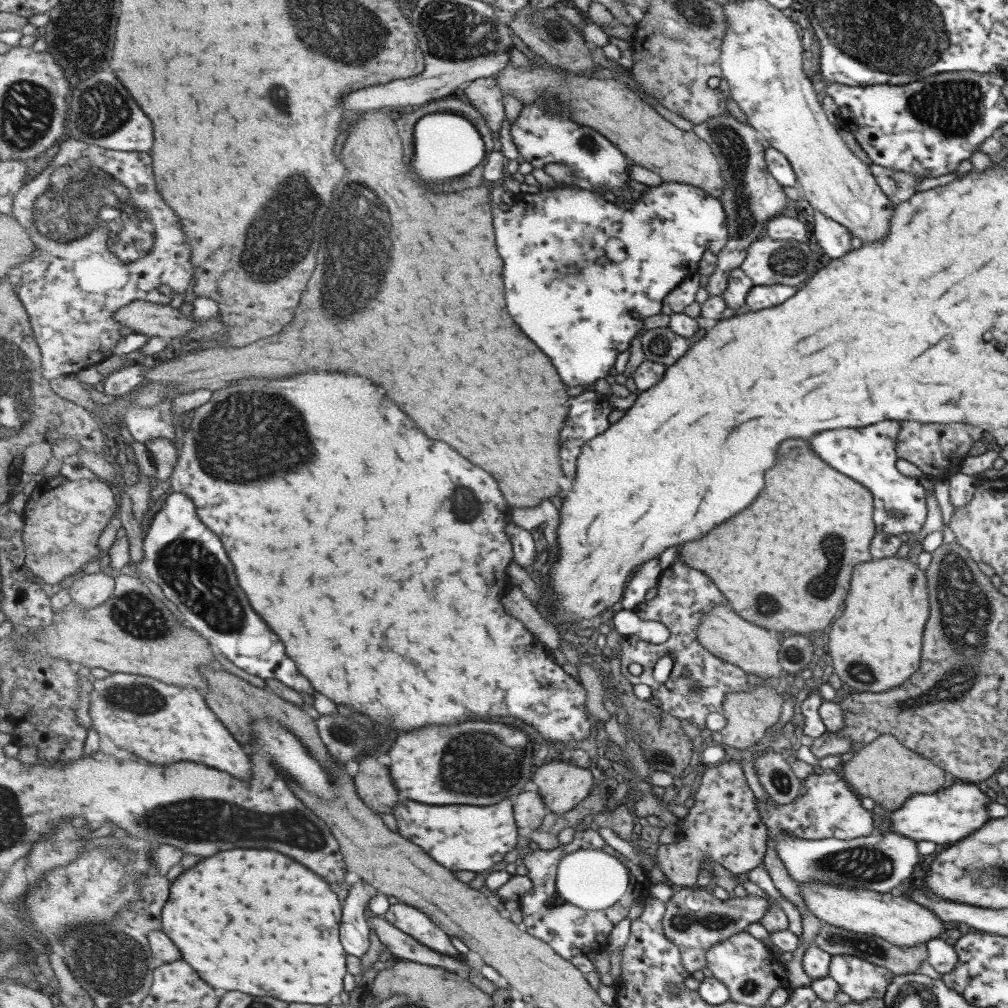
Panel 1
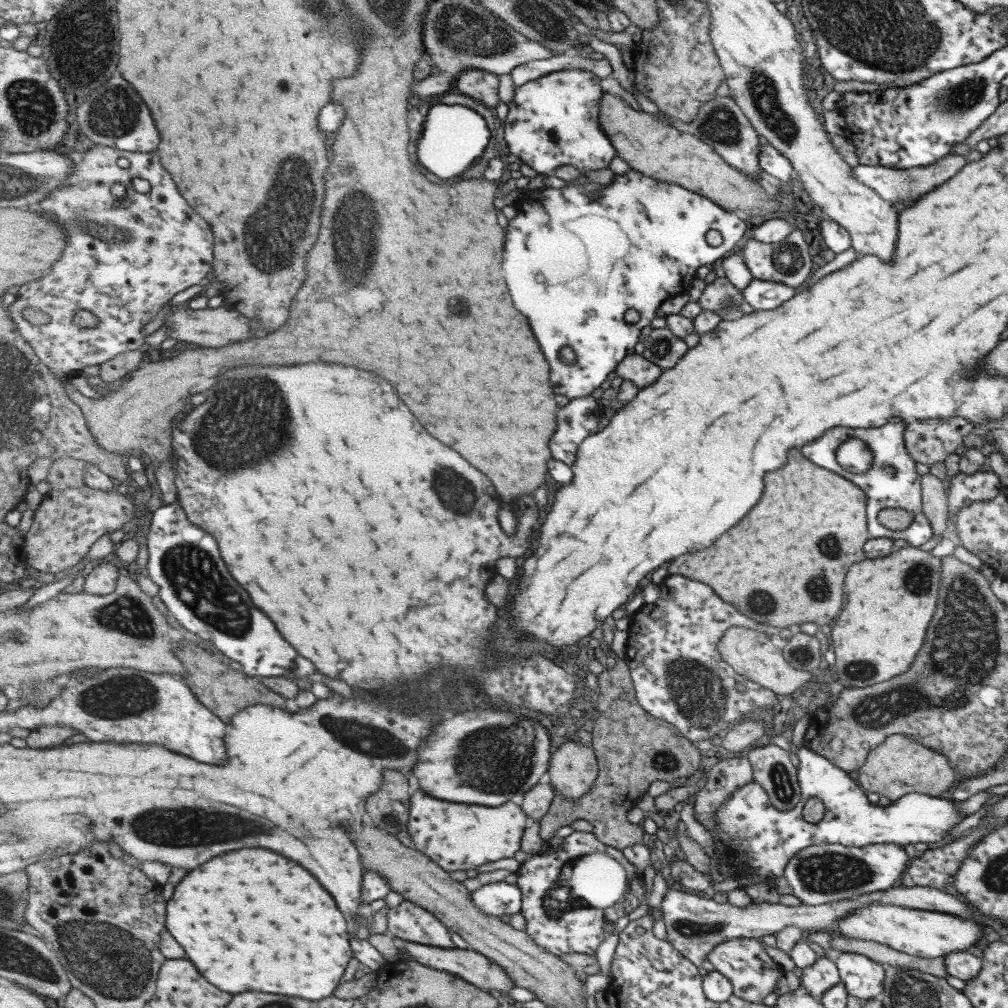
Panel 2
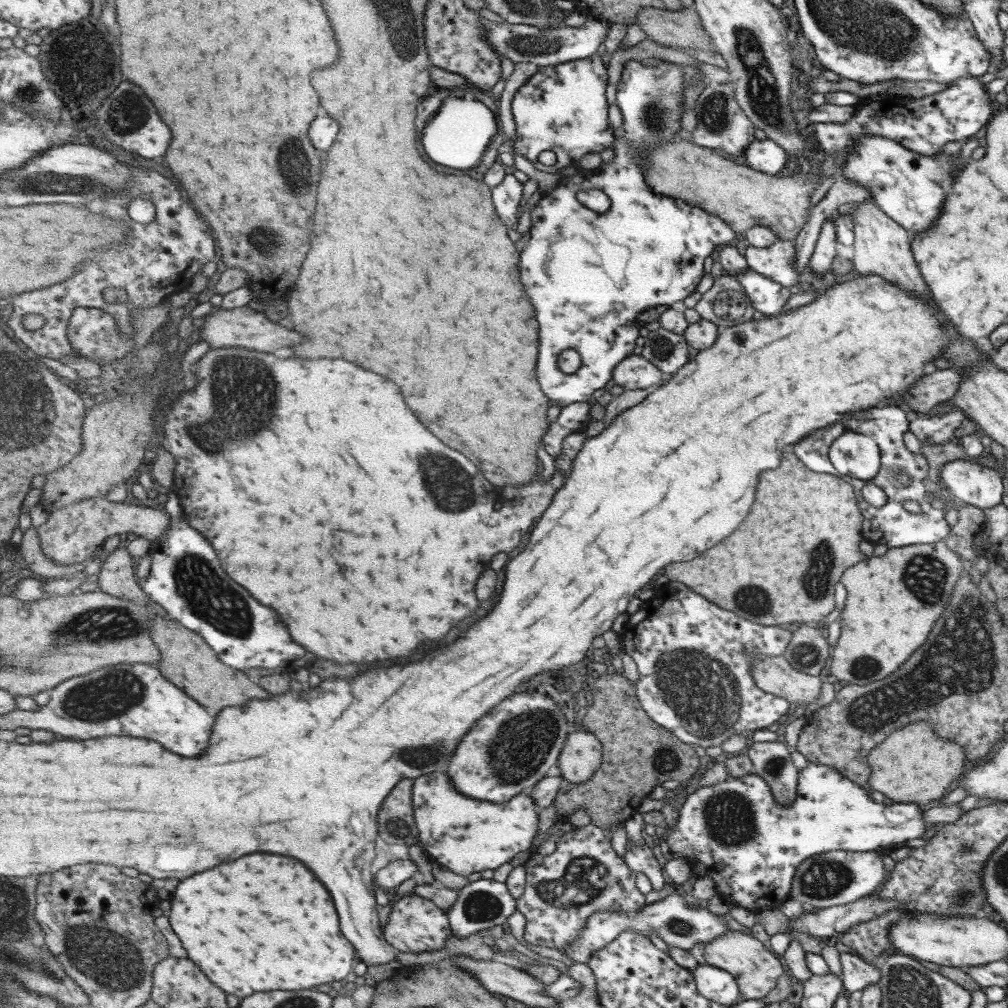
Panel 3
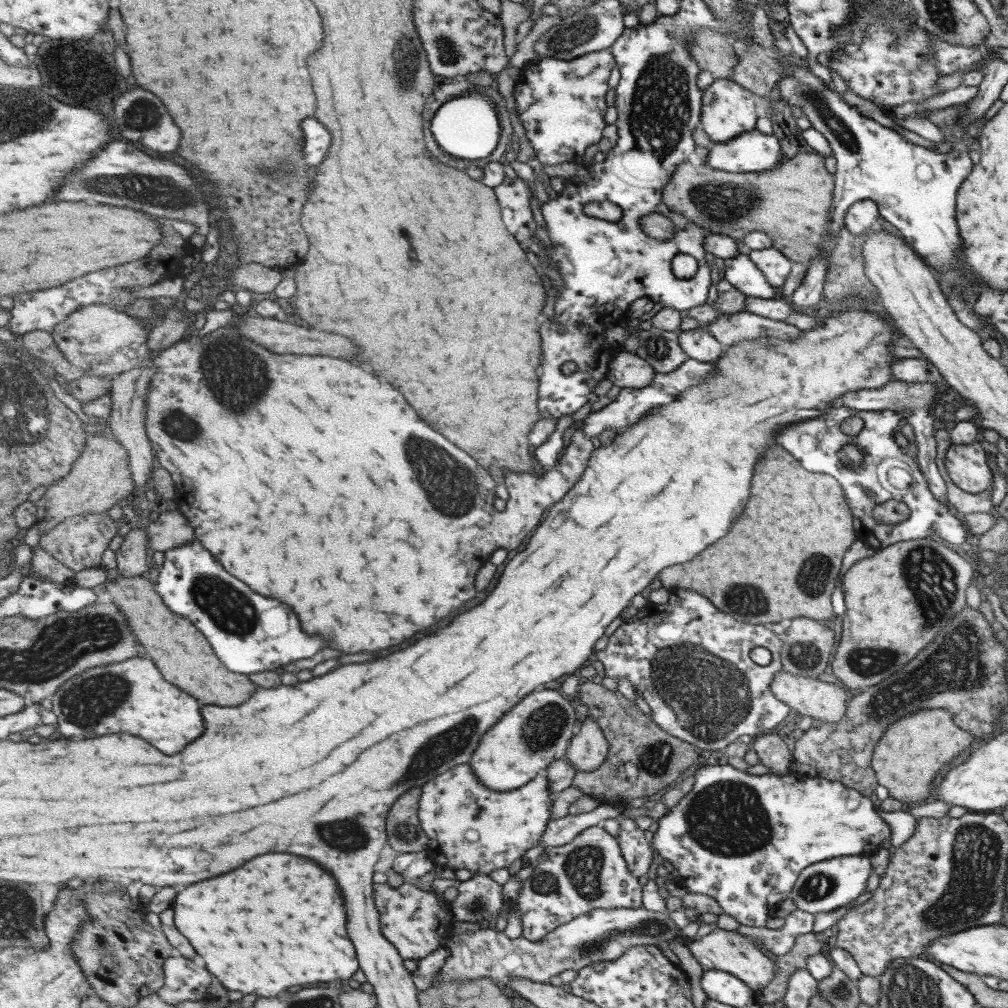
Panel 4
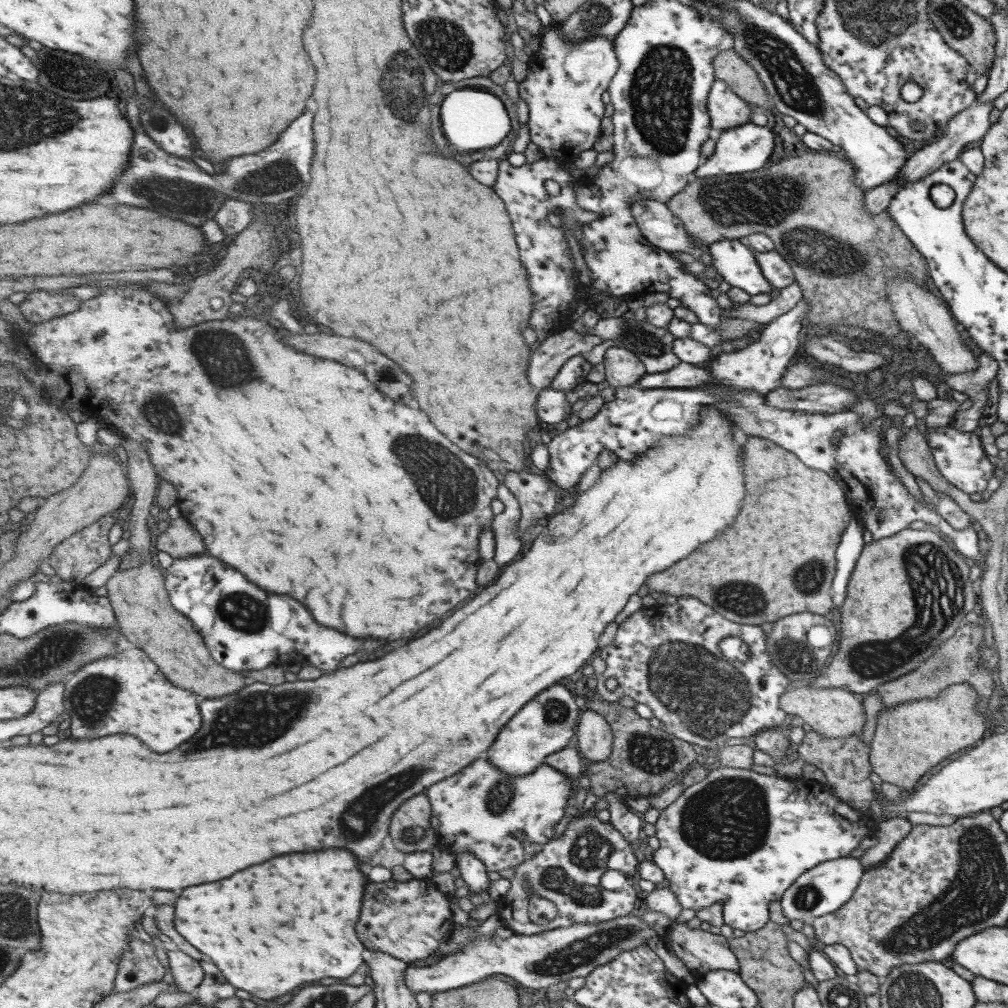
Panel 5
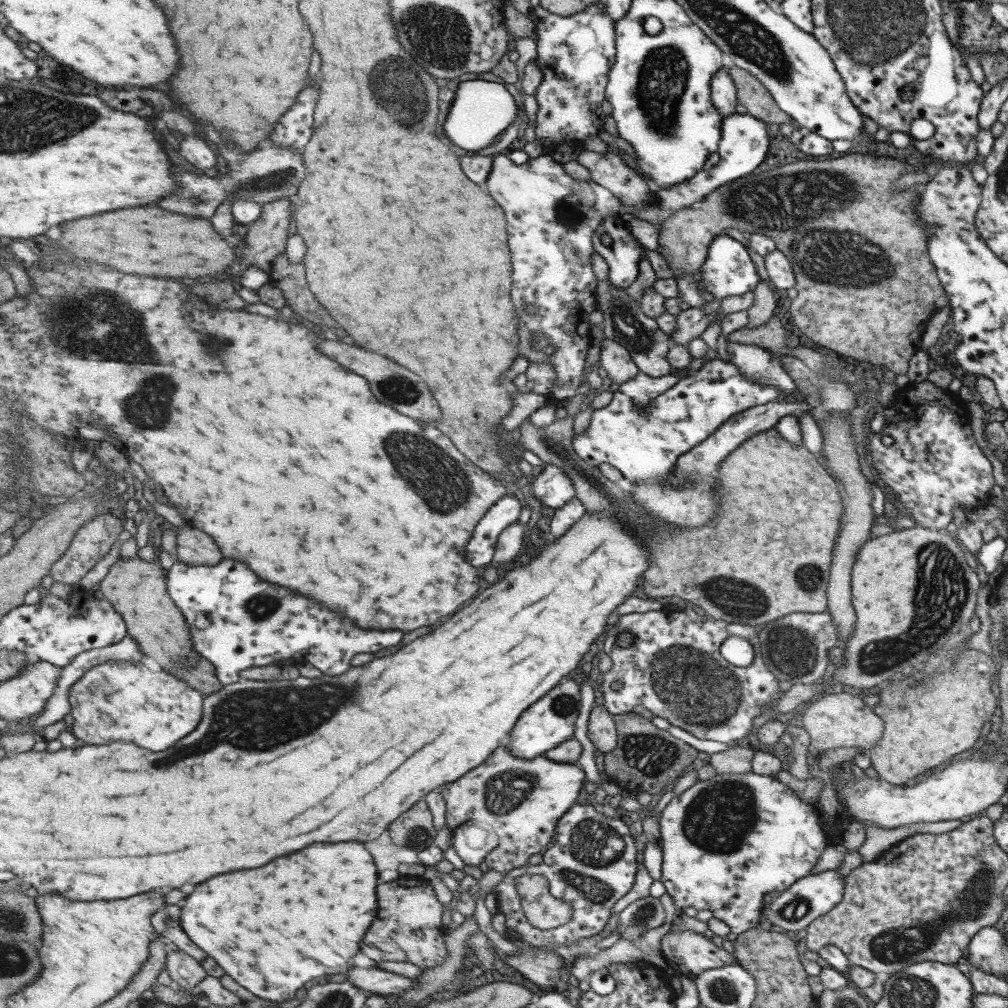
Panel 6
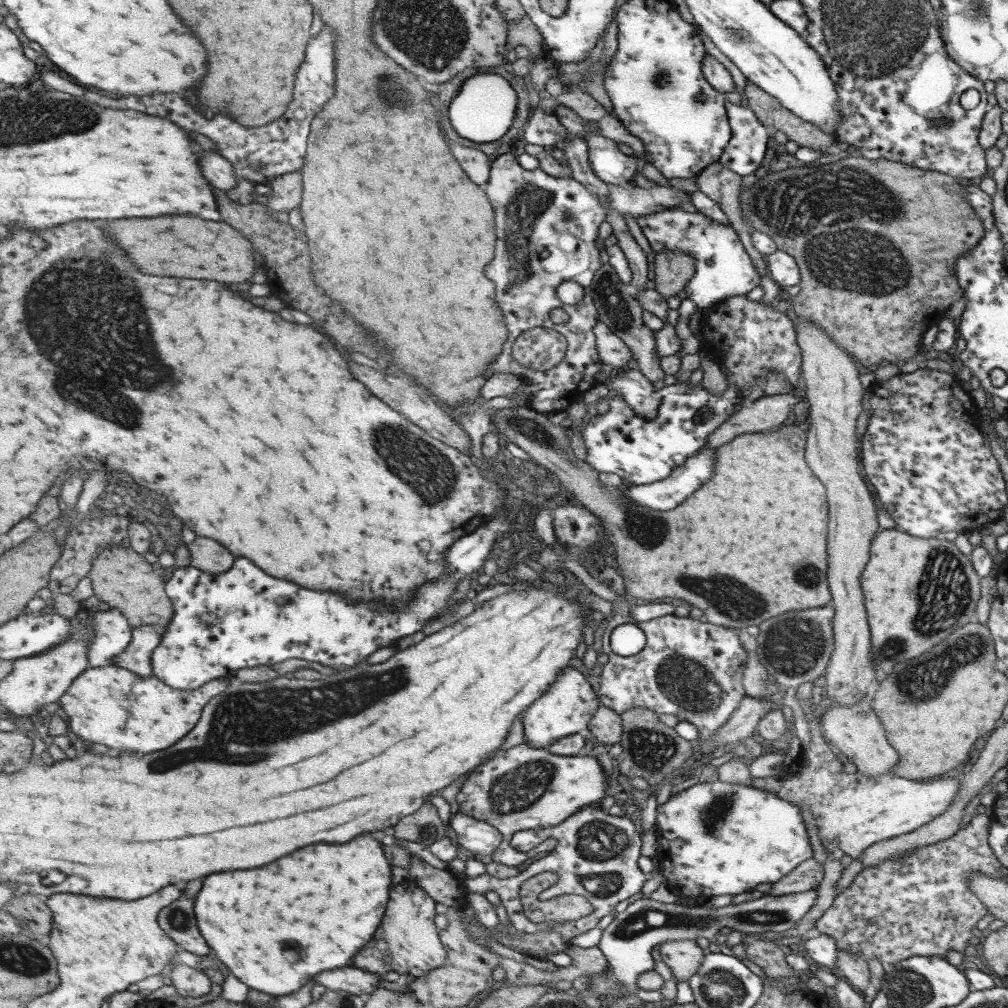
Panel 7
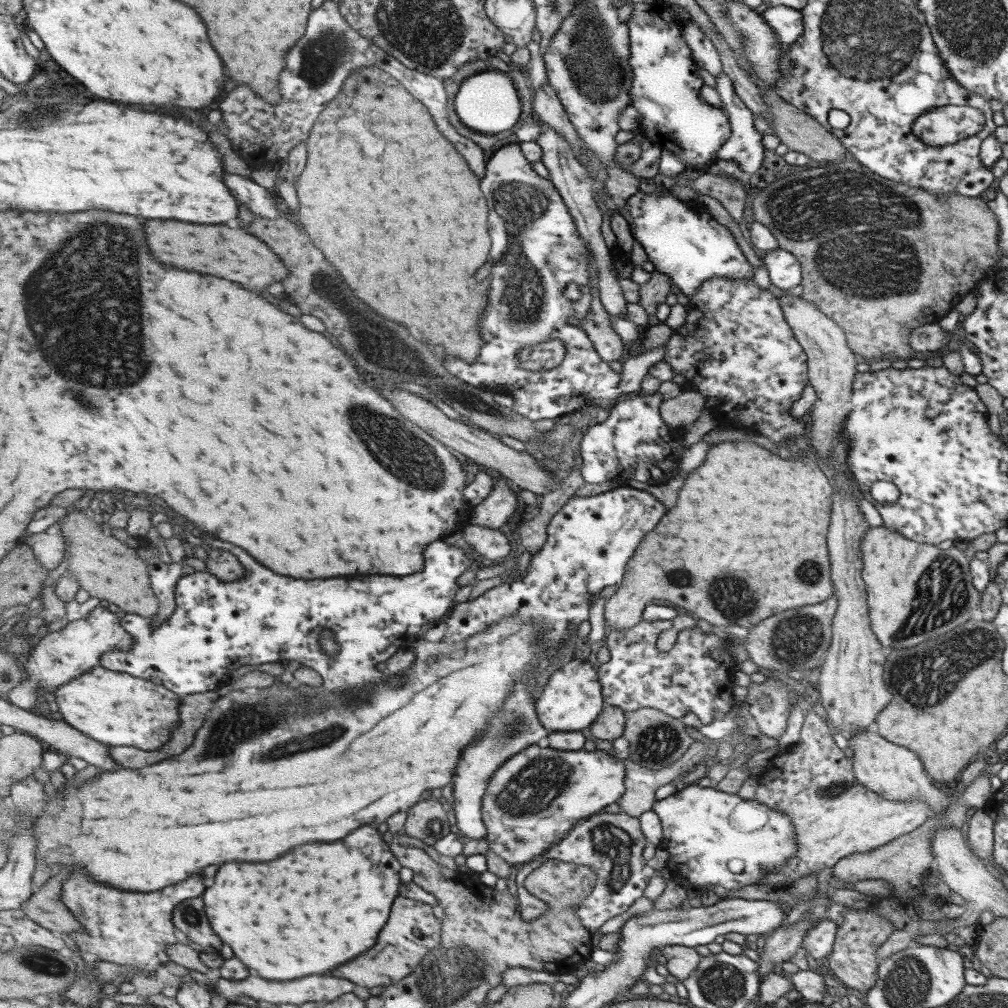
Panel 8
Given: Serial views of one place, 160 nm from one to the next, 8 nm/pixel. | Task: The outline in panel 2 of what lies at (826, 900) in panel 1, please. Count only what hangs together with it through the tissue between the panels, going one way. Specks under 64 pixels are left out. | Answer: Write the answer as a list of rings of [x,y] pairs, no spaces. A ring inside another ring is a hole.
[[[873,903],[853,909],[849,915],[840,918],[835,927],[846,938],[877,942],[921,958],[939,958],[975,946],[985,936],[983,926],[979,923],[975,918],[966,919],[951,914]]]

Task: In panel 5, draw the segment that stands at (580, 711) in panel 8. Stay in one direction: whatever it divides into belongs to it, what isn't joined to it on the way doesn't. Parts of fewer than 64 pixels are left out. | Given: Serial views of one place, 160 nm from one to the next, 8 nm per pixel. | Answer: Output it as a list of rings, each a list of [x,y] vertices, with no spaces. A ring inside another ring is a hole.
[[[561,684],[553,685],[528,702],[508,722],[486,757],[508,775],[520,777],[534,773],[553,753],[559,753],[575,743],[579,724],[580,714],[575,702],[575,691]]]

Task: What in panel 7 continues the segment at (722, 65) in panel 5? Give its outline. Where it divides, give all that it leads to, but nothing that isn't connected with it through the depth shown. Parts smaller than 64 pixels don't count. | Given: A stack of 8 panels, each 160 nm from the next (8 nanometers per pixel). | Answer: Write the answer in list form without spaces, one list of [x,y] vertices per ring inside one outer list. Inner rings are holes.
[[[745,79],[745,84],[744,95],[748,100],[749,110],[754,112],[760,123],[770,129],[770,132],[779,130],[798,146],[820,150],[824,154],[834,150],[835,138],[832,134],[823,132],[813,123],[791,113],[775,97],[771,97],[749,80]]]

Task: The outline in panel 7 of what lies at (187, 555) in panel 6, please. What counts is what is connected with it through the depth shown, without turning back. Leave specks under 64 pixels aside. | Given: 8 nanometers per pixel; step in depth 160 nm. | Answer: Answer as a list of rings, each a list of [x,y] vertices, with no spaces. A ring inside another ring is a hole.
[[[197,538],[186,546],[191,554],[191,565],[211,574],[229,572],[235,564],[235,556],[211,538]]]

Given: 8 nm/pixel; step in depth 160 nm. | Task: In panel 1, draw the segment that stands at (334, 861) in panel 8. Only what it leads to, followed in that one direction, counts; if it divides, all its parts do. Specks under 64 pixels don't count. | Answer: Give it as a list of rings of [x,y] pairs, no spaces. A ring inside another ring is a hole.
[[[227,850],[179,876],[173,884],[173,898],[163,910],[163,930],[213,988],[273,996],[285,1002],[334,1003],[343,992],[348,951],[339,940],[344,904],[331,888],[319,874],[277,850]]]

